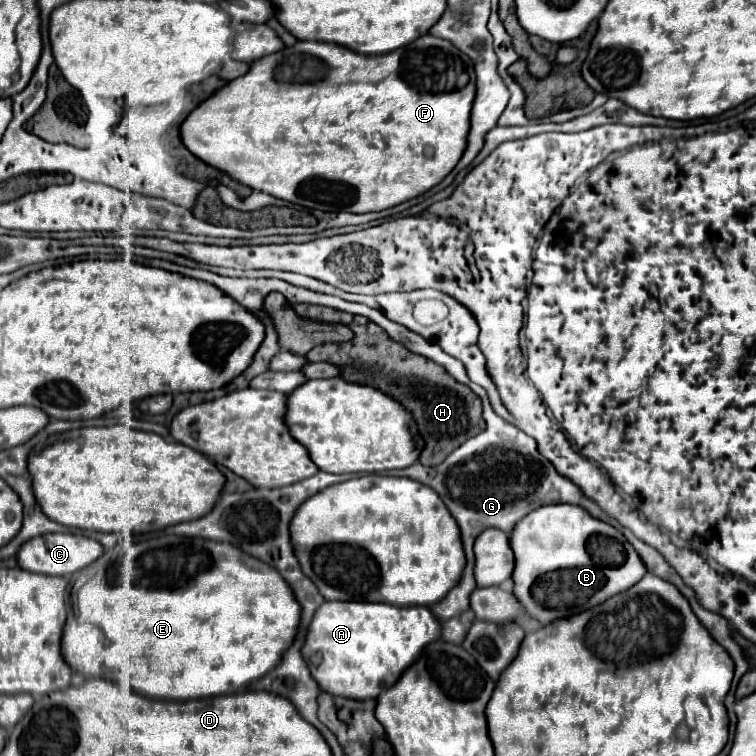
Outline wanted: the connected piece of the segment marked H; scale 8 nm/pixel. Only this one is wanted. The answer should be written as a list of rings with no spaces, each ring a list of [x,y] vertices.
[[[295,304],[293,308],[297,314],[303,314],[311,320],[341,322],[355,332],[353,344],[315,346],[307,354],[307,358],[309,362],[331,362],[341,368],[341,378],[345,378],[347,382],[375,386],[379,390],[385,390],[389,396],[397,398],[413,414],[417,430],[425,440],[425,450],[419,456],[421,464],[441,464],[457,446],[485,430],[481,398],[473,390],[469,390],[469,386],[457,382],[443,366],[431,362],[429,358],[421,358],[419,354],[413,354],[411,350],[405,350],[405,346],[393,342],[389,334],[385,334],[385,330],[381,330],[375,322],[363,316],[353,316],[315,304]]]

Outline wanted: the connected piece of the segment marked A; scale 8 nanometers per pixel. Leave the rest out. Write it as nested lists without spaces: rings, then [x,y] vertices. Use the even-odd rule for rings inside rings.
[[[323,602],[309,626],[305,660],[323,692],[369,700],[393,686],[421,658],[421,650],[441,638],[441,622],[427,606],[391,606],[381,602]]]

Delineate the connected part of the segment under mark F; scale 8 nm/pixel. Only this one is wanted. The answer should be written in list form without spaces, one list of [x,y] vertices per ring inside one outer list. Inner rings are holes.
[[[425,34],[417,38],[415,42],[399,50],[393,50],[385,56],[361,56],[337,44],[299,40],[295,46],[287,46],[275,54],[259,58],[257,62],[251,64],[245,76],[231,80],[227,86],[223,86],[211,98],[207,98],[199,108],[195,108],[185,118],[185,122],[181,124],[181,136],[183,136],[185,146],[197,158],[227,172],[231,178],[239,180],[241,184],[253,190],[271,194],[275,198],[281,198],[281,200],[287,200],[311,210],[325,210],[325,212],[345,210],[345,212],[355,212],[355,214],[381,212],[405,200],[417,198],[419,194],[437,186],[455,168],[461,154],[465,152],[465,138],[469,136],[469,114],[471,114],[475,94],[477,94],[477,76],[473,70],[473,62],[461,50],[457,50],[449,40],[435,38],[431,34]]]

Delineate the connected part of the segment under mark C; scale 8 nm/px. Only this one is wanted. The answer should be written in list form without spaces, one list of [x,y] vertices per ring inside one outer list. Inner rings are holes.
[[[43,534],[43,536],[33,538],[31,542],[25,542],[25,546],[21,546],[21,550],[17,554],[17,560],[23,570],[69,578],[77,570],[93,564],[97,558],[101,558],[101,554],[103,554],[103,546],[97,540],[91,540],[87,536],[81,536],[81,534]]]

